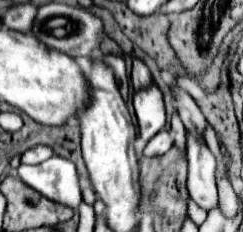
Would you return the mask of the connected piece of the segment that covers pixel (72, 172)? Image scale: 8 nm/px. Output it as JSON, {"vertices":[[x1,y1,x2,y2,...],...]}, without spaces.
{"vertices":[[52,156,46,162,34,166,20,164,18,176,22,178,22,182,26,182,28,186,32,186,34,190,38,190,40,194,54,202,60,202,74,210,82,202,76,166,74,162,62,156]]}

